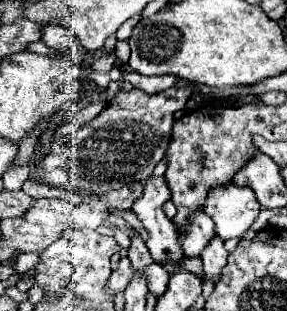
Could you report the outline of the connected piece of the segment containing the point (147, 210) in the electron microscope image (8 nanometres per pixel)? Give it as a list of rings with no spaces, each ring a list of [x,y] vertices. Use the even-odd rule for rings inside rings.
[[[151,177],[145,183],[143,197],[133,203],[133,213],[143,223],[147,231],[147,247],[151,257],[159,265],[169,265],[173,261],[169,249],[181,249],[181,233],[173,221],[167,219],[161,205],[169,201],[169,187],[163,177]]]

